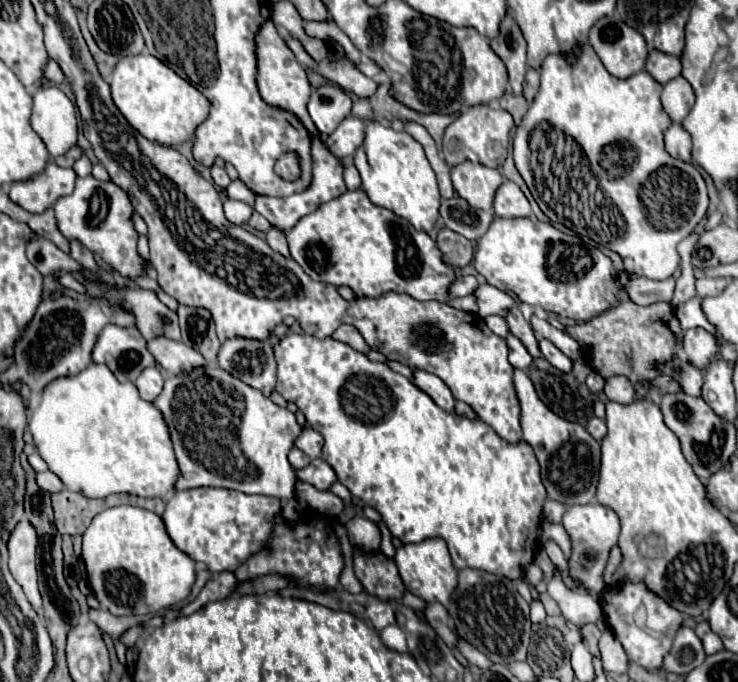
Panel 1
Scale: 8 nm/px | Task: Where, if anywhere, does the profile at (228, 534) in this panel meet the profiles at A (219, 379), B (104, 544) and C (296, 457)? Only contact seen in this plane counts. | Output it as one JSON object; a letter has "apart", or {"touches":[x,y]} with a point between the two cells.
{"A":{"touches":[231,489]},"B":{"touches":[174,543]},"C":"apart"}

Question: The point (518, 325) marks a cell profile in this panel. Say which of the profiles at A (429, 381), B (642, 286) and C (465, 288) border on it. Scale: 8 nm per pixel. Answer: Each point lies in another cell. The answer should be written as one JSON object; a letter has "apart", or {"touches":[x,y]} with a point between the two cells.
{"A":"apart","B":"apart","C":"apart"}

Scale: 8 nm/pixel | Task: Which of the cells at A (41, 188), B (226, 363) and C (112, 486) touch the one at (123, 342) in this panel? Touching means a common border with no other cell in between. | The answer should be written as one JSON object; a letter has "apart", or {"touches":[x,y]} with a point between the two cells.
{"A":"apart","B":"apart","C":{"touches":[113,373]}}

